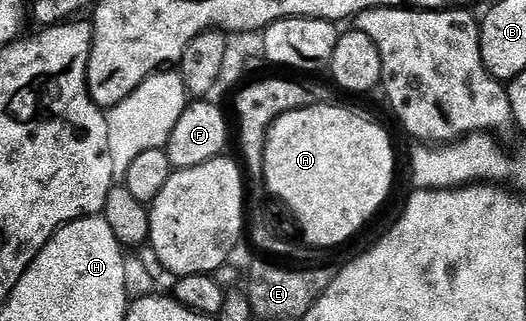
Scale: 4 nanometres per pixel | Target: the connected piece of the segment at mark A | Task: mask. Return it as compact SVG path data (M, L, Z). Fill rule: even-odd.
M311 105L304 109L296 109L284 113L270 127L270 132L266 138L266 148L262 158L262 179L266 187L282 202L281 206L289 211L298 222L298 230L302 232L302 238L306 240L311 248L314 247L338 247L341 243L346 243L382 206L386 203L386 198L390 195L390 190L394 187L394 147L390 144L390 135L378 123L373 123L370 119L365 119L362 115L357 115L354 111L349 111L346 107L317 107Z

